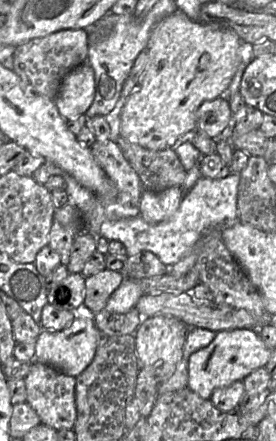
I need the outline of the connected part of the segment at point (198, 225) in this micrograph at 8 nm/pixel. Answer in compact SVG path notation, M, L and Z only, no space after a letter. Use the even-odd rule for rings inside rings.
M189 141L175 148L187 171L182 189L184 195L177 211L159 223L148 223L140 215L116 221L105 221L99 235L108 241L118 240L124 244L126 255L132 256L141 251L154 253L163 264L171 266L184 257L200 238L212 228L224 228L239 221L237 215L237 194L240 174L231 173L221 179L202 177L199 160L203 156Z

